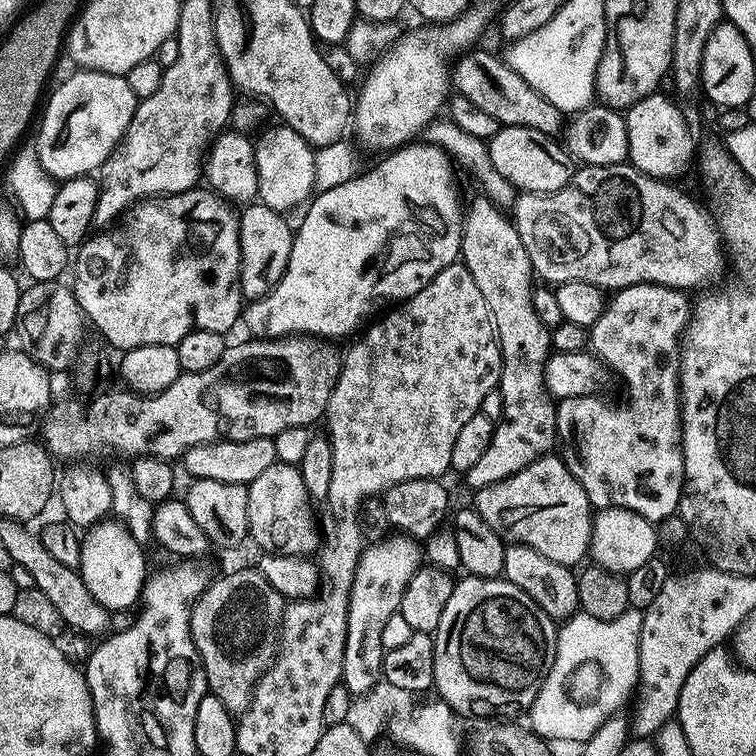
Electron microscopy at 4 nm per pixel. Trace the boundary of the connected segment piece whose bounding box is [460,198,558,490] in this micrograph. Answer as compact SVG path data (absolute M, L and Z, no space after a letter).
M480 198L480 201L473 206L472 209L467 209L466 219L464 221L464 237L460 243L460 256L462 257L462 262L470 270L470 274L474 274L474 282L478 282L478 290L482 290L482 298L486 298L486 306L490 306L490 314L492 315L492 321L496 327L496 341L500 344L500 382L498 385L498 390L502 394L502 402L504 403L504 415L500 417L498 423L493 427L492 430L492 441L490 446L486 446L486 454L482 454L482 459L477 463L477 465L472 466L466 474L466 480L470 486L469 489L475 490L478 488L485 488L490 486L494 482L499 480L504 480L508 476L512 476L516 472L520 472L526 466L533 464L535 460L540 459L542 456L547 456L553 451L552 448L555 444L558 444L558 433L556 431L556 410L558 407L557 401L548 392L548 386L544 381L544 371L548 366L548 359L550 353L553 351L552 338L550 335L550 330L542 322L542 318L538 318L538 314L534 310L534 298L532 293L534 291L534 273L532 271L532 263L530 262L530 254L526 254L526 246L522 246L522 238L518 238L518 230L516 229L515 223L511 219L508 220L503 211L497 208L491 200L487 198Z

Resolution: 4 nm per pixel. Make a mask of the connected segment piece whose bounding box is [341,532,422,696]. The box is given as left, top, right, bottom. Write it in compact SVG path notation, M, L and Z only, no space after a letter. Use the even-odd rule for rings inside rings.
M392 532L379 546L367 545L355 568L347 610L347 642L343 650L341 681L354 696L364 694L383 673L385 650L382 646L383 627L387 619L400 609L402 594L410 586L410 578L422 567L422 548L413 537Z

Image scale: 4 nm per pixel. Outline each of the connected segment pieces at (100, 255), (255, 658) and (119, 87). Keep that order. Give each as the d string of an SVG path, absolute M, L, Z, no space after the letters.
M204 186L191 188L189 192L175 192L172 196L157 196L147 200L139 201L138 206L133 206L120 217L115 226L101 231L100 236L93 235L91 238L79 245L77 254L74 256L74 272L76 268L76 284L74 291L76 301L80 303L81 313L87 319L92 319L92 324L119 350L137 348L138 346L154 346L155 344L179 344L186 334L190 334L193 328L198 330L210 330L228 334L228 331L236 324L240 316L240 226L237 213L231 212L229 205L215 192Z
M255 567L240 568L211 581L195 604L192 605L192 637L204 664L206 682L211 695L216 696L233 714L242 712L249 703L256 681L272 663L278 647L280 620L284 616L284 597L266 582L266 578Z
M76 70L50 96L51 92L47 97L48 105L46 100L39 117L40 142L36 144L44 168L57 182L95 173L120 145L120 139L126 134L136 113L138 101L134 90L130 90L127 75Z

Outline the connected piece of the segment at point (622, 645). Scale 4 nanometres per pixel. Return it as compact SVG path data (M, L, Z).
M631 608L612 620L596 619L593 615L578 612L559 627L554 662L534 702L528 706L530 712L528 724L536 735L549 742L558 740L582 744L623 709L621 707L627 699L628 701L631 699L639 683L643 620L643 611Z

